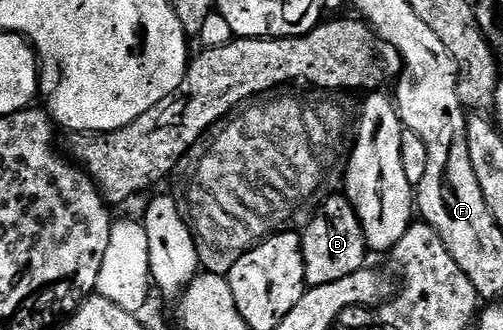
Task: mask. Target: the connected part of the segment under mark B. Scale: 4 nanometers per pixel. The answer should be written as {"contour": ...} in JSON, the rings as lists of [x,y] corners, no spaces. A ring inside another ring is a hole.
{"contour":[[[342,193],[333,194],[323,202],[312,223],[301,230],[301,237],[308,287],[333,284],[333,280],[353,276],[353,272],[364,269],[366,262],[363,261],[369,257],[361,220],[353,204]]]}

